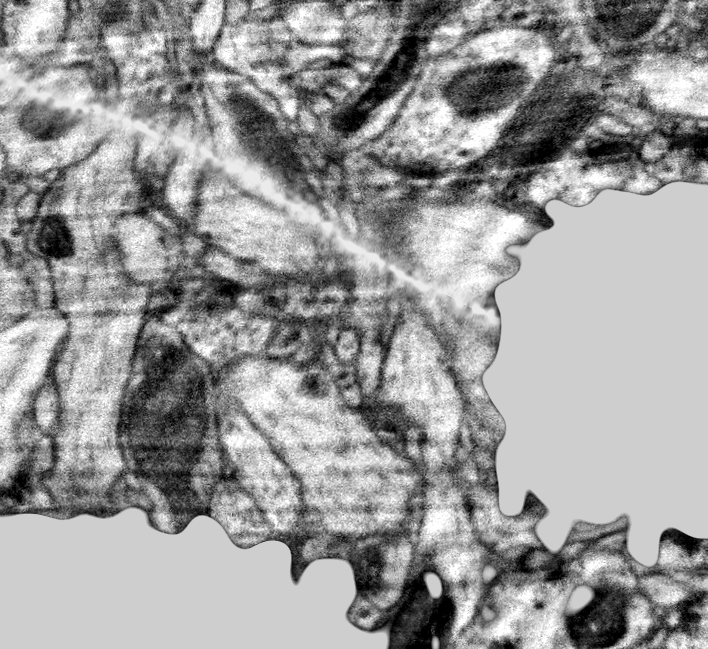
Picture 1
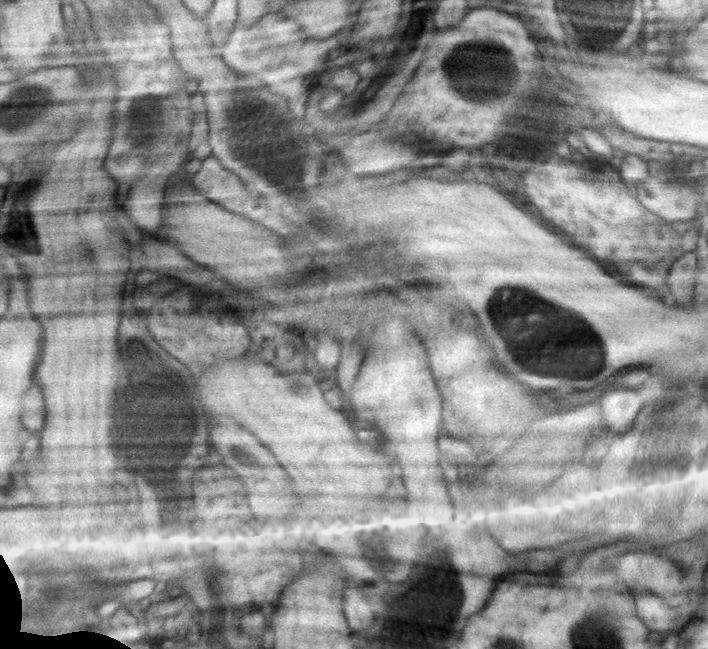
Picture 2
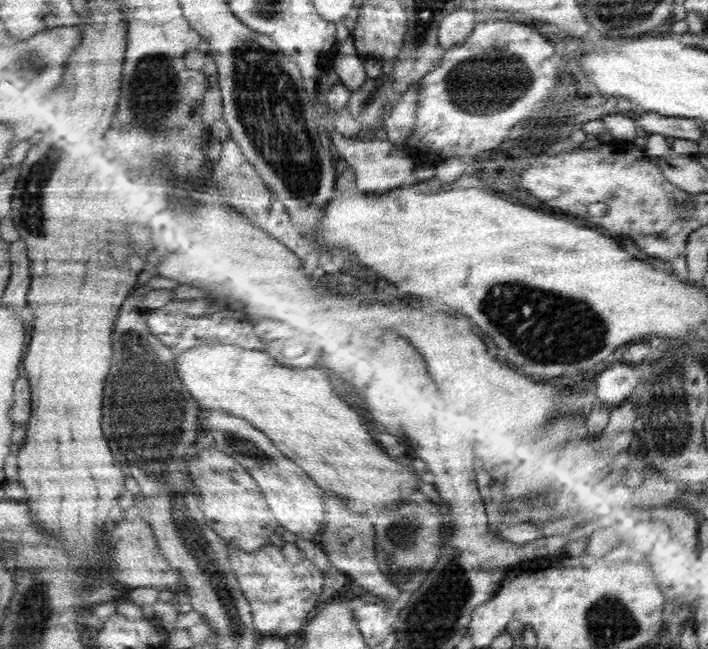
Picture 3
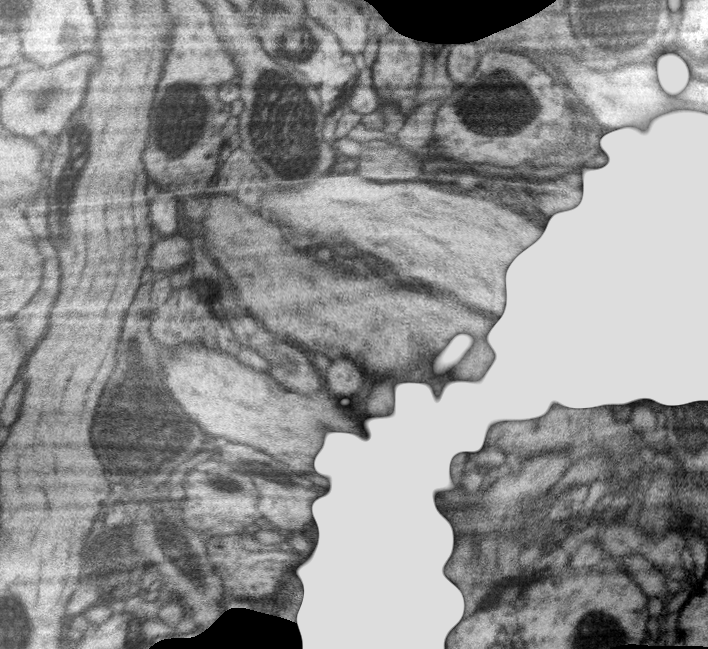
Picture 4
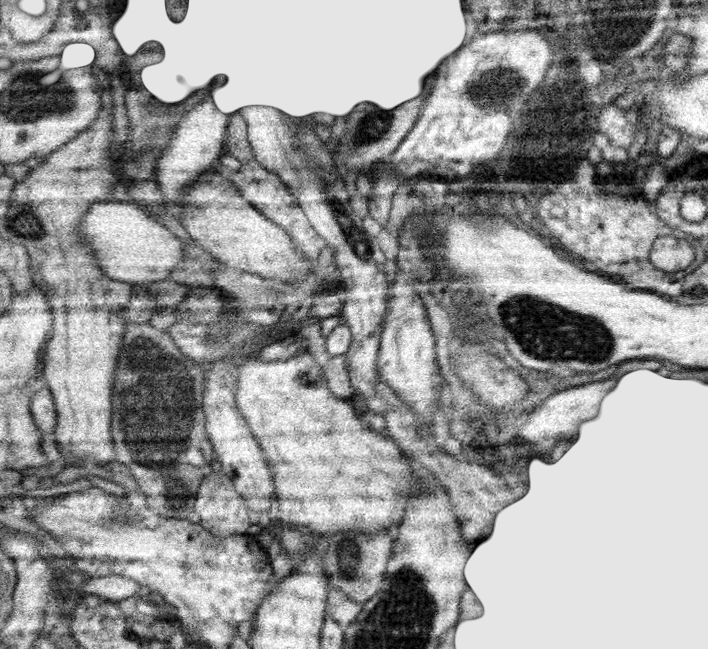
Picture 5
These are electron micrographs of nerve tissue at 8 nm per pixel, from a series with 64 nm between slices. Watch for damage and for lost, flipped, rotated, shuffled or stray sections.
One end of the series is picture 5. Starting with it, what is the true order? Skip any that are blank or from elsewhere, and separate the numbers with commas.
5, 1, 2, 3, 4

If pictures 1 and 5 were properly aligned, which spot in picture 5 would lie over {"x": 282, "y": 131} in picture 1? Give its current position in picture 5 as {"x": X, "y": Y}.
{"x": 320, "y": 138}

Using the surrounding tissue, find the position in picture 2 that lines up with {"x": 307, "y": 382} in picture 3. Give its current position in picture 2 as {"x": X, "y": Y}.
{"x": 304, "y": 390}

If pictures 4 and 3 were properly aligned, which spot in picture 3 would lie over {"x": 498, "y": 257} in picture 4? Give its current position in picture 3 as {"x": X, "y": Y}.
{"x": 473, "y": 250}

